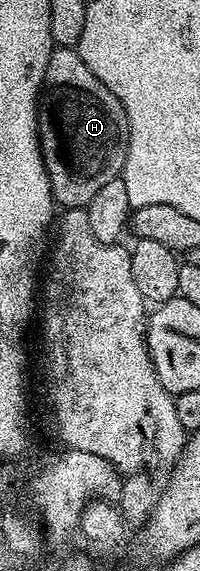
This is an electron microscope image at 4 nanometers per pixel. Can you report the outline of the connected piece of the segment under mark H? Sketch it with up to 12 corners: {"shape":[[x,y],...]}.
{"shape":[[75,47],[52,52],[36,129],[52,197],[123,176],[126,109]]}

